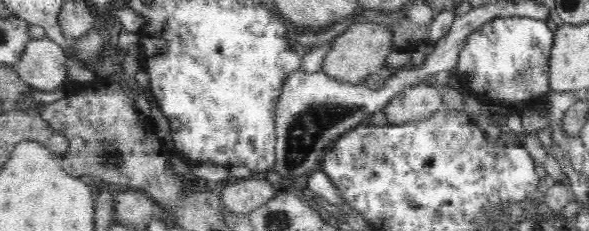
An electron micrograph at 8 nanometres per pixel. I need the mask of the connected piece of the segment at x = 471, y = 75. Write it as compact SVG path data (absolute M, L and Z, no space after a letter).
M527 16L497 17L486 22L483 26L477 27L464 41L465 46L459 51L455 70L469 82L470 92L475 92L484 106L497 104L497 102L508 102L508 104L521 104L523 102L526 105L531 100L539 98L539 96L544 96L549 90L549 57L553 46L554 32L549 29L545 20Z

